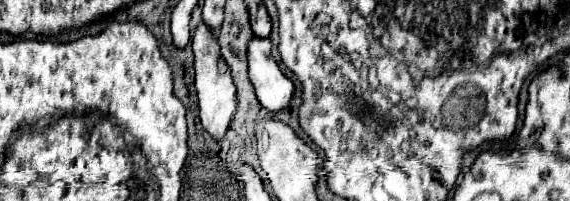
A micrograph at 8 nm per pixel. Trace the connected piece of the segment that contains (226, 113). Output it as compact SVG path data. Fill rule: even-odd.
M203 24L197 26L191 46L195 54L195 90L199 98L199 122L215 142L221 142L237 110L237 96L235 96L235 84L231 80L231 70L219 52L215 34Z

